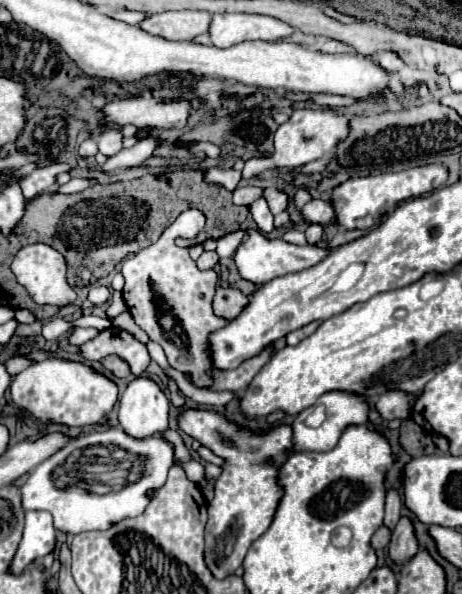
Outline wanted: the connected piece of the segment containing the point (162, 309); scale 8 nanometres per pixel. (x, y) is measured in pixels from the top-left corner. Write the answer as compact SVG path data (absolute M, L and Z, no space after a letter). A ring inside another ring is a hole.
M193 208L185 210L155 244L127 258L123 262L123 276L125 276L123 298L137 326L145 330L153 342L161 344L171 368L189 376L193 386L215 392L223 390L241 392L249 388L251 380L271 360L275 348L269 344L267 348L263 348L263 352L259 352L253 358L247 358L235 370L221 370L213 366L213 356L209 350L209 334L229 324L229 320L213 312L213 296L217 292L219 276L215 270L205 272L199 270L197 264L191 260L189 250L175 246L177 236L197 236L203 224L205 216L199 210ZM165 314L173 316L175 320L161 320L161 316Z

